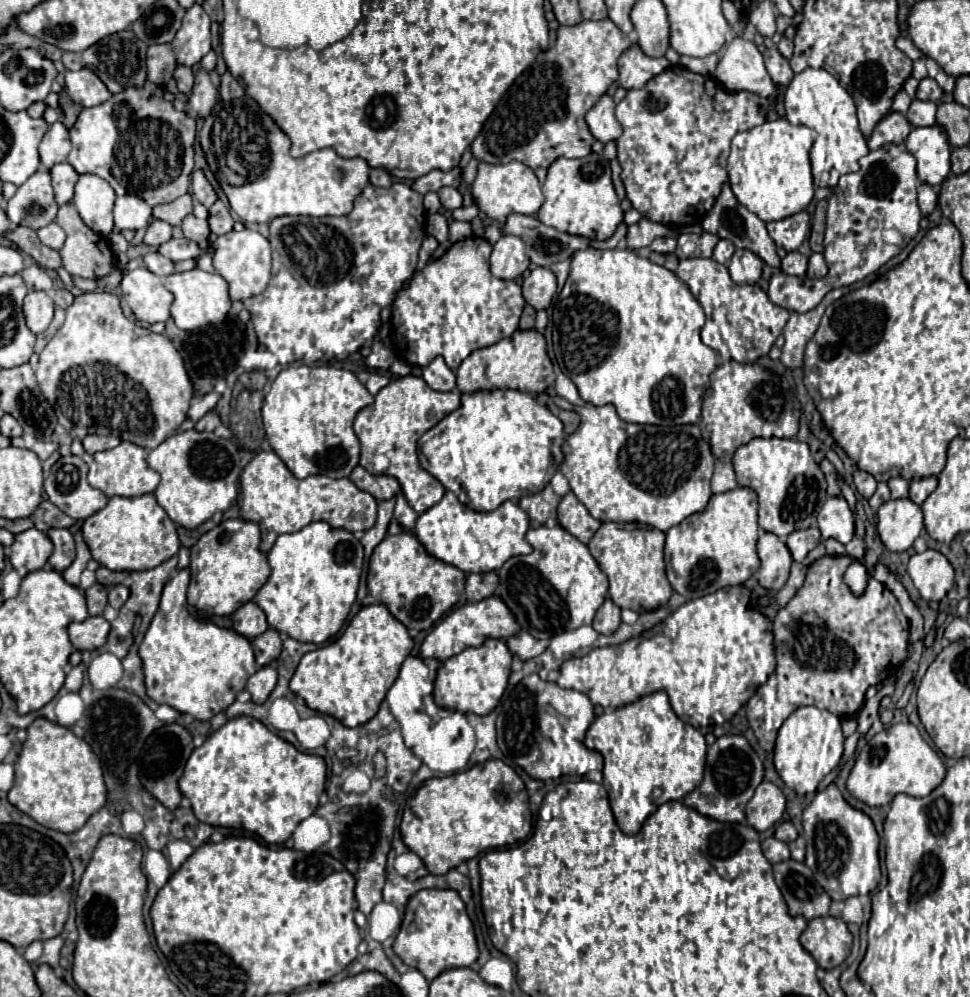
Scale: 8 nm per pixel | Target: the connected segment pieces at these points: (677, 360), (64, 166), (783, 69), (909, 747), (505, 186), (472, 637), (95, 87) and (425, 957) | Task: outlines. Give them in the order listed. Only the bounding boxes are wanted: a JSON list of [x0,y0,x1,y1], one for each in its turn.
[[552,247,718,425],[50,161,80,205],[764,47,794,85],[848,723,946,805],[472,161,544,223],[420,595,520,661],[66,67,112,107],[394,889,478,981]]

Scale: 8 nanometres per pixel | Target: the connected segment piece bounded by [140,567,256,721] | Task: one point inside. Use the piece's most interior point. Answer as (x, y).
(198, 668)

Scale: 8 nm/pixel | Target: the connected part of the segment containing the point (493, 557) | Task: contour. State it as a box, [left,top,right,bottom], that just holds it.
[416,491,532,573]

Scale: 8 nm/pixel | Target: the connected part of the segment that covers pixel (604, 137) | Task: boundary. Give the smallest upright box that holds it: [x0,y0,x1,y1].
[586,95,622,141]

